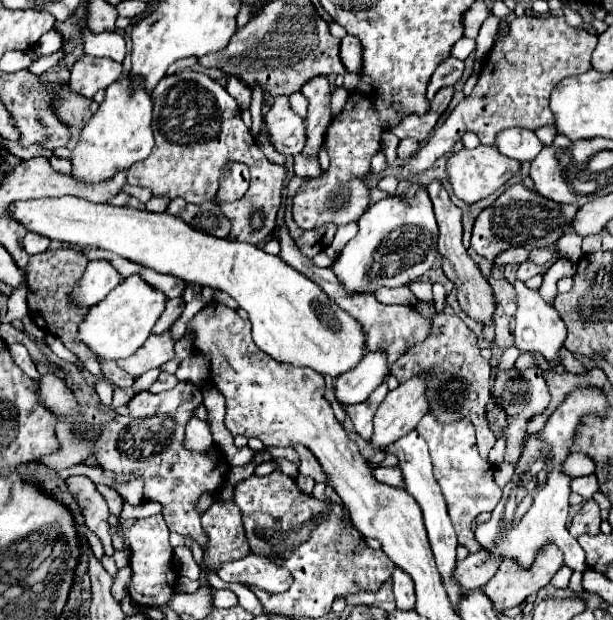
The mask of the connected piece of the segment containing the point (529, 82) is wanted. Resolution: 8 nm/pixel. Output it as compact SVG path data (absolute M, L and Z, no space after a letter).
M515 17L509 31L497 37L495 45L487 53L473 93L451 111L439 129L435 129L423 149L399 171L399 177L407 179L413 173L429 169L435 159L449 153L453 145L461 141L465 131L479 135L483 145L493 145L497 133L509 127L535 131L539 127L553 125L553 111L549 109L551 91L565 77L585 73L593 67L591 53L595 45L597 35L591 35L579 27L569 27L563 17Z

